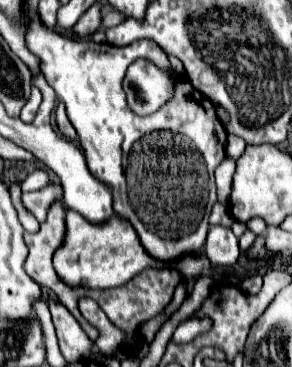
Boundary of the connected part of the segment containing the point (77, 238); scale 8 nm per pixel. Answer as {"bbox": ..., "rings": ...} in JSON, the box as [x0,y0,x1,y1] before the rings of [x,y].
{"bbox":[54,212,164,288],"rings":[[[66,212],[66,236],[62,246],[54,252],[54,270],[68,286],[84,288],[116,288],[150,266],[164,266],[144,252],[134,228],[124,218],[114,216],[106,224],[90,224],[78,212]]]}

